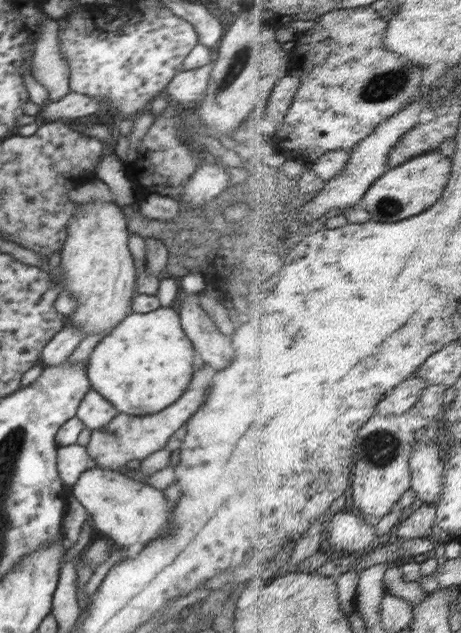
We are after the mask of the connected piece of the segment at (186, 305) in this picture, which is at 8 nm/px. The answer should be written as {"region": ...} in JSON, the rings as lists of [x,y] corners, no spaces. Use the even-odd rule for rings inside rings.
{"region":[[[181,292],[177,304],[180,324],[206,365],[222,370],[230,365],[230,338],[215,327],[200,306],[199,293]]]}

